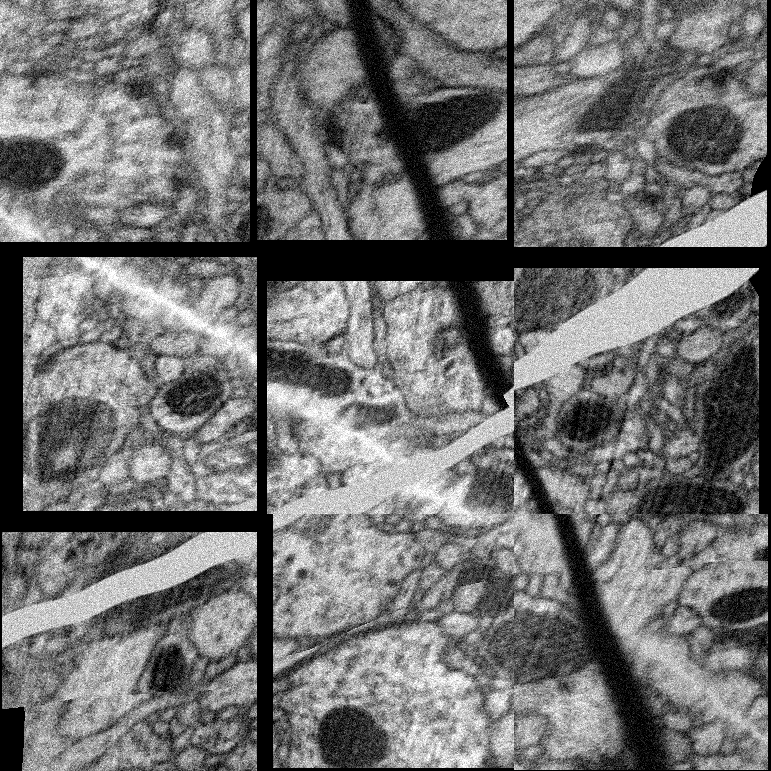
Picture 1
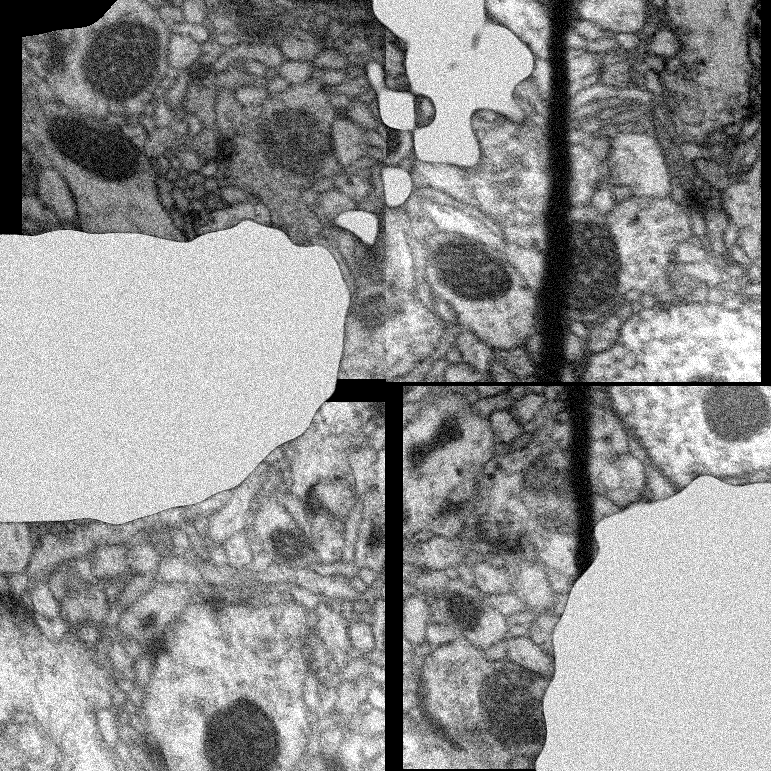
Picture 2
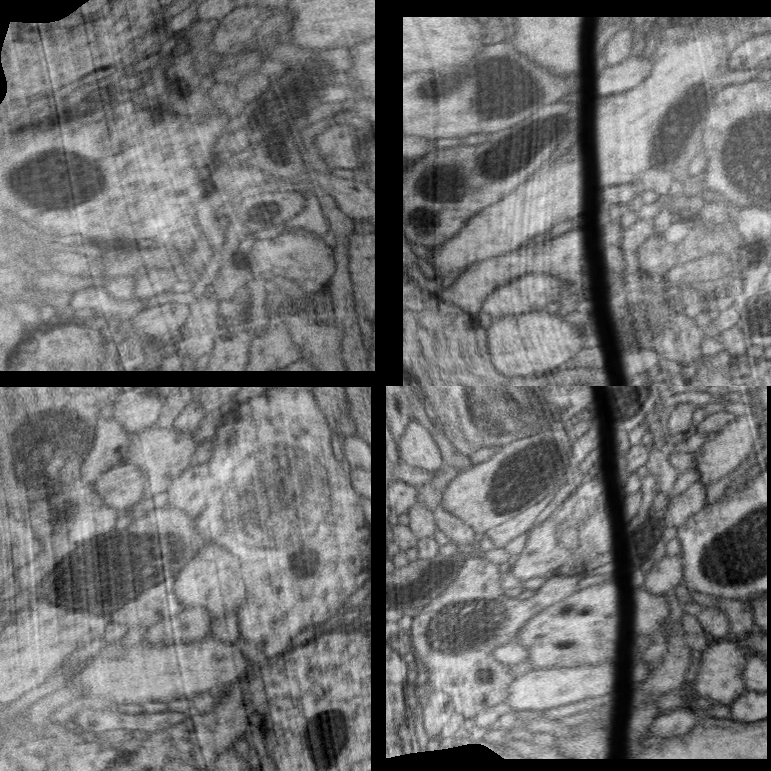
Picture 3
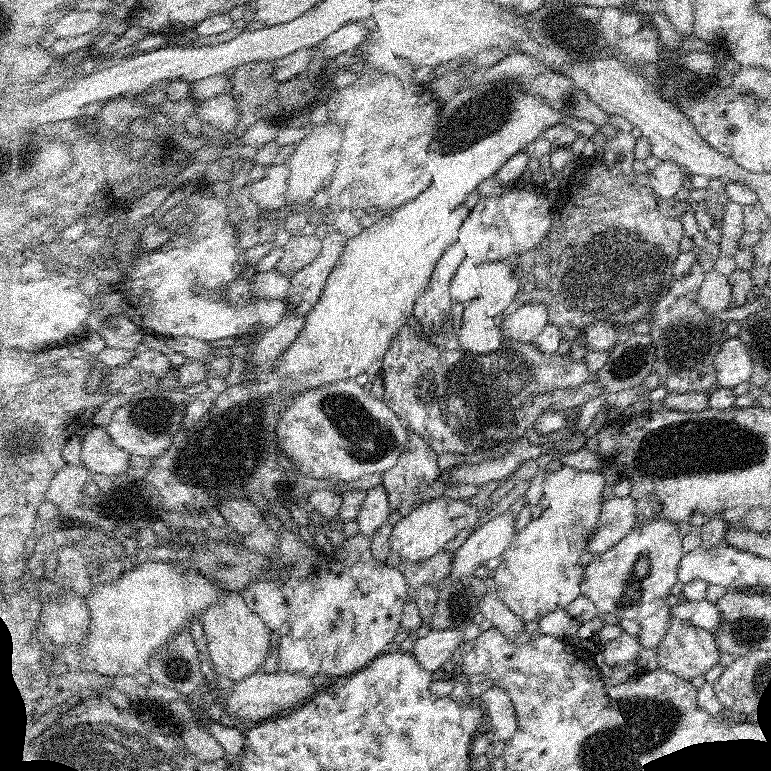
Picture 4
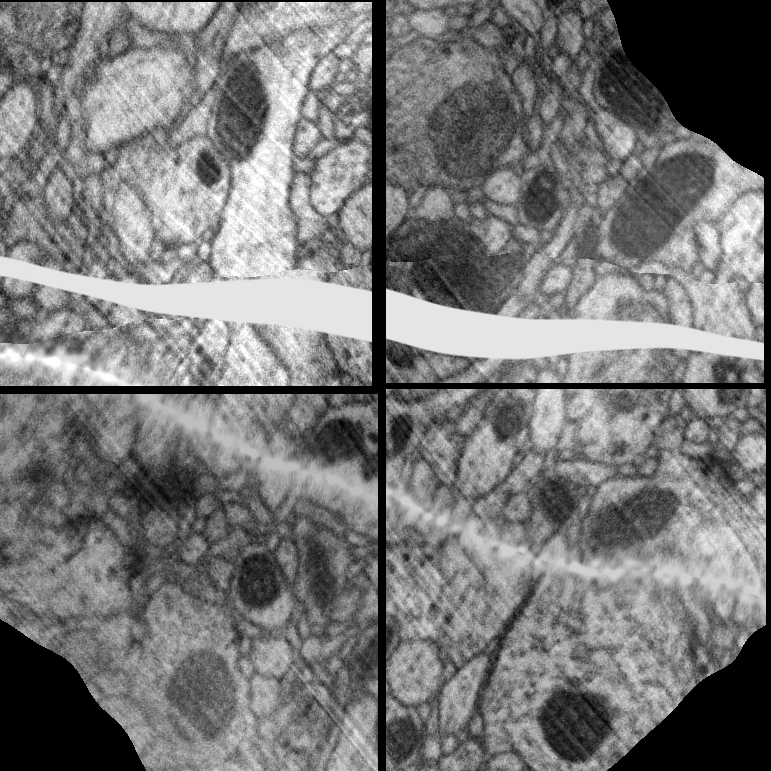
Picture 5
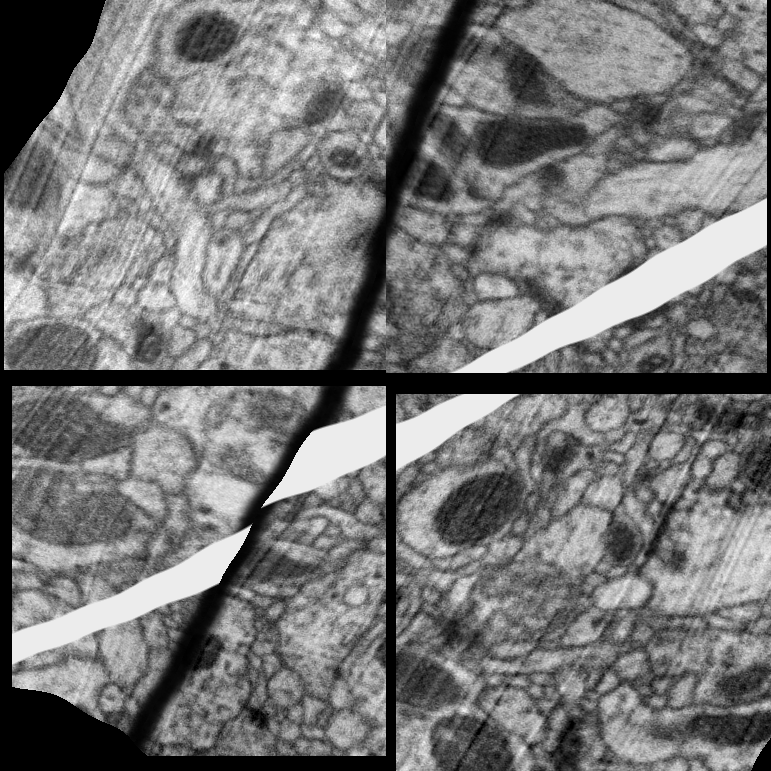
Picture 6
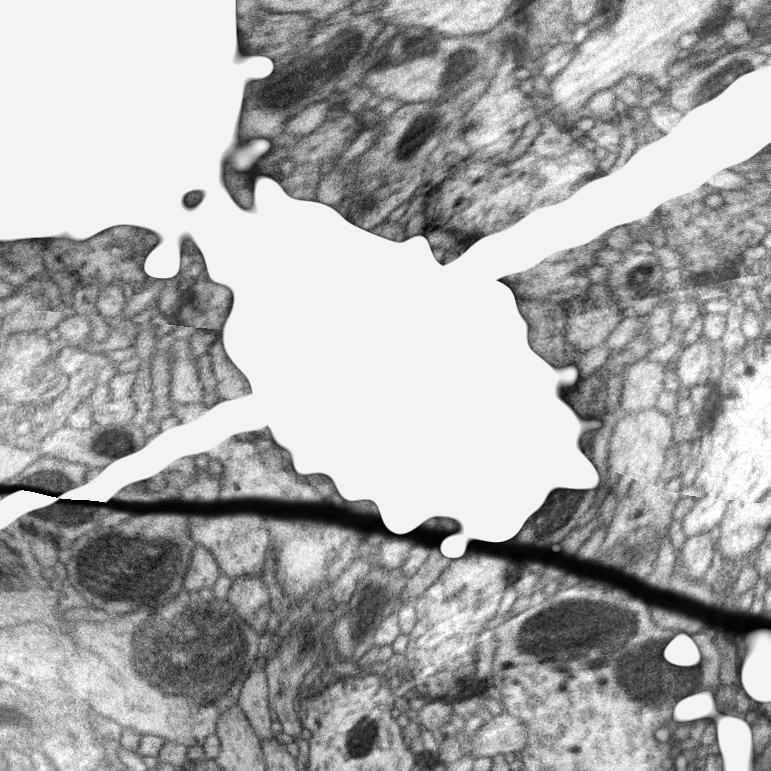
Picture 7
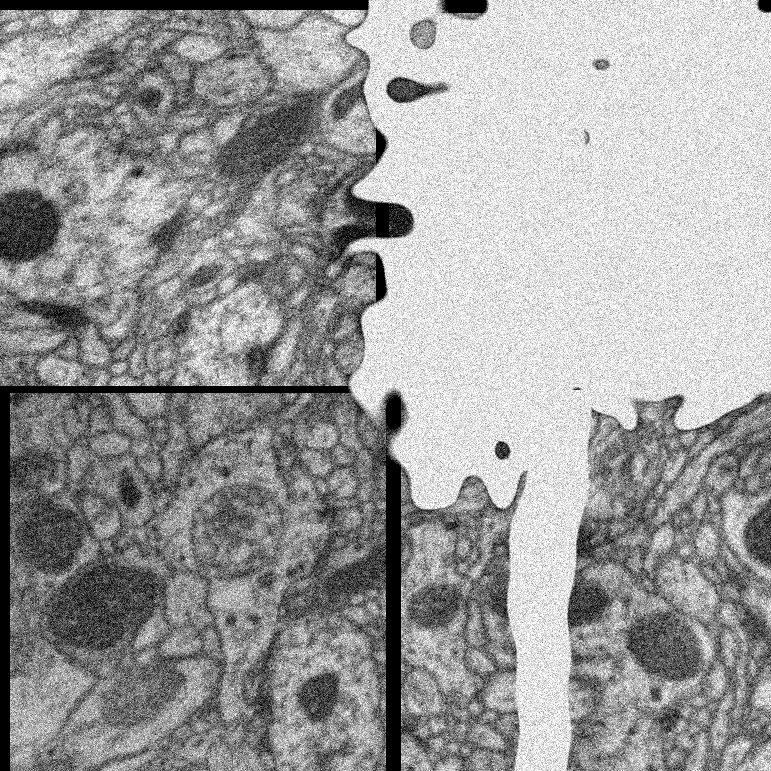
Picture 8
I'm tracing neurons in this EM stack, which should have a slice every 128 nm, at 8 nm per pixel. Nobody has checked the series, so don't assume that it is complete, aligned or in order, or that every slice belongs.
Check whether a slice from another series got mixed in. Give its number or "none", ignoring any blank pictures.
none

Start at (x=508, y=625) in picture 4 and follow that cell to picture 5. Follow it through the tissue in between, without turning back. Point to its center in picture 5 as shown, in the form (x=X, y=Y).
(x=583, y=471)

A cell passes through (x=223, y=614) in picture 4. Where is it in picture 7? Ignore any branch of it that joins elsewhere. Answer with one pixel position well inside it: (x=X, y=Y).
(x=238, y=533)

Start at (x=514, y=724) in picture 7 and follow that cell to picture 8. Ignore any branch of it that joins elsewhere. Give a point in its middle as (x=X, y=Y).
(x=507, y=691)

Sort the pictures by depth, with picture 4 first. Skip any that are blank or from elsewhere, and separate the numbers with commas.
4, 5, 1, 2, 3, 8, 6, 7

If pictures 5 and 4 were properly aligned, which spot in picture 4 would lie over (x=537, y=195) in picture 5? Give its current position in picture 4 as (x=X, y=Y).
(x=627, y=364)

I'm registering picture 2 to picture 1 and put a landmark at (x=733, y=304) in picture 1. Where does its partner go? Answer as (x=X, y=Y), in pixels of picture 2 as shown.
(x=237, y=6)

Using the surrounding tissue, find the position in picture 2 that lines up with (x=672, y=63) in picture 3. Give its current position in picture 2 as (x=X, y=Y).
(x=39, y=157)

